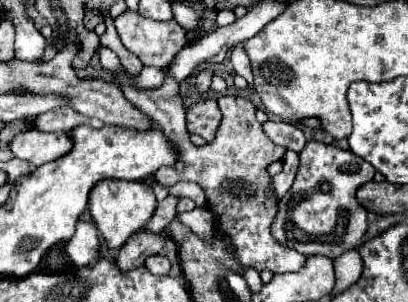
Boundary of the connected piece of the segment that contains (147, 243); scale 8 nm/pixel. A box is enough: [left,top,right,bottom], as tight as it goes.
[116,231,166,273]

